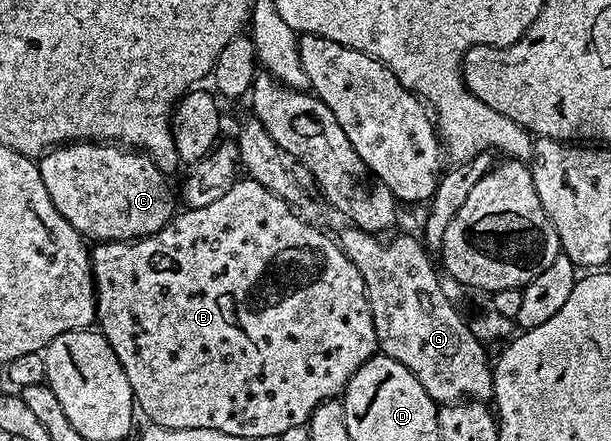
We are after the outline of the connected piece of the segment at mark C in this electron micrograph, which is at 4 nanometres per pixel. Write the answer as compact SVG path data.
M112 142L60 144L42 153L37 163L53 206L88 241L137 240L163 229L176 213L168 177L150 157L130 147Z

